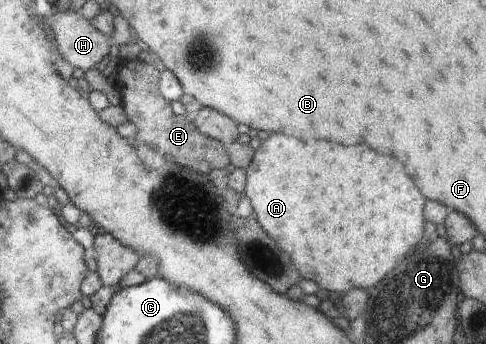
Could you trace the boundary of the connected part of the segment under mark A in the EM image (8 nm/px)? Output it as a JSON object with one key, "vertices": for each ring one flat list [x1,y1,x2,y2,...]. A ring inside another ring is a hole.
{"vertices":[[281,133,269,135,265,141,261,141,261,147,254,150,254,156,246,169,244,192,251,201,253,216,259,225,281,251,291,255,295,267,301,271,301,277,315,281,320,289,330,292,357,295,361,289,375,287,393,267,403,261,405,253,409,255,426,243,423,237,427,237,427,197,405,175,403,163,399,159,383,155,365,145,347,147,329,141,301,143],[317,171,323,171,323,179,319,179]]}

